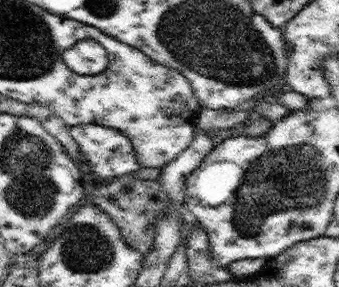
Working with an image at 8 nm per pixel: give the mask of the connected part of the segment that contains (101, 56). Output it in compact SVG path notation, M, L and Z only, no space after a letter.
M94 39L81 40L62 53L65 65L79 75L98 75L108 66L107 50Z

